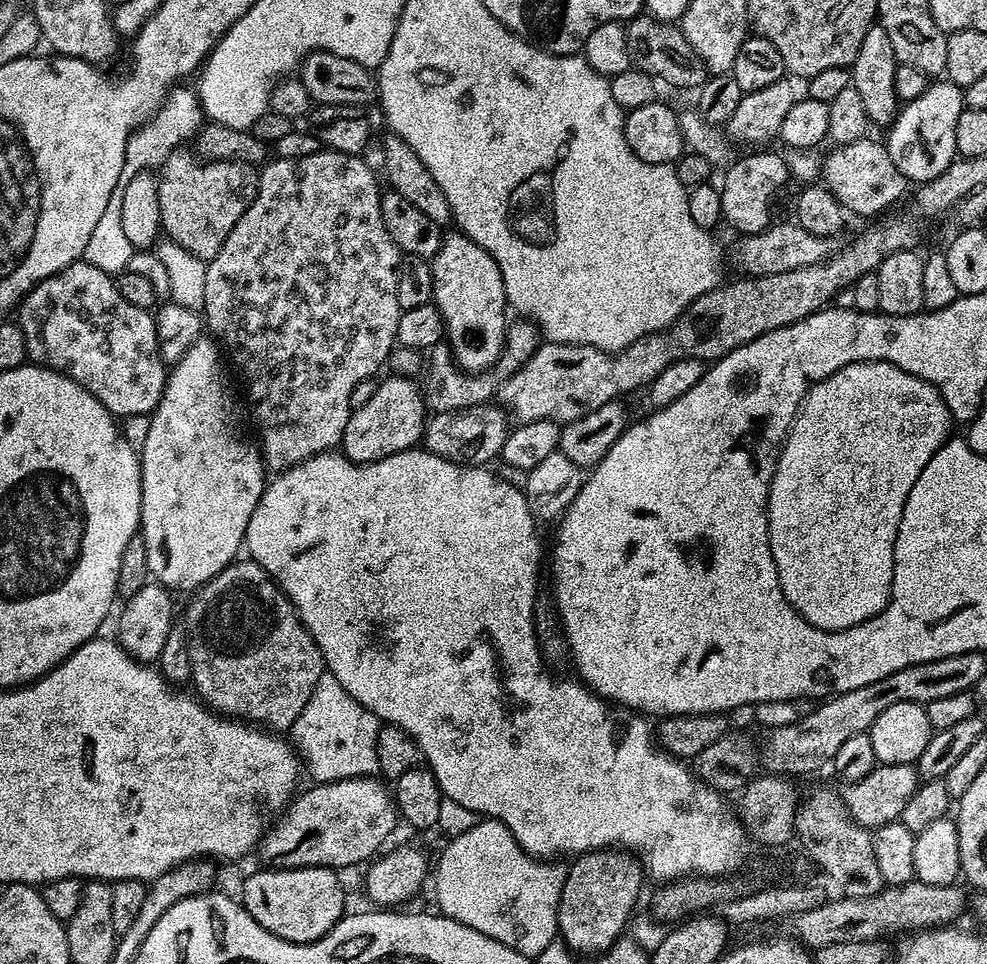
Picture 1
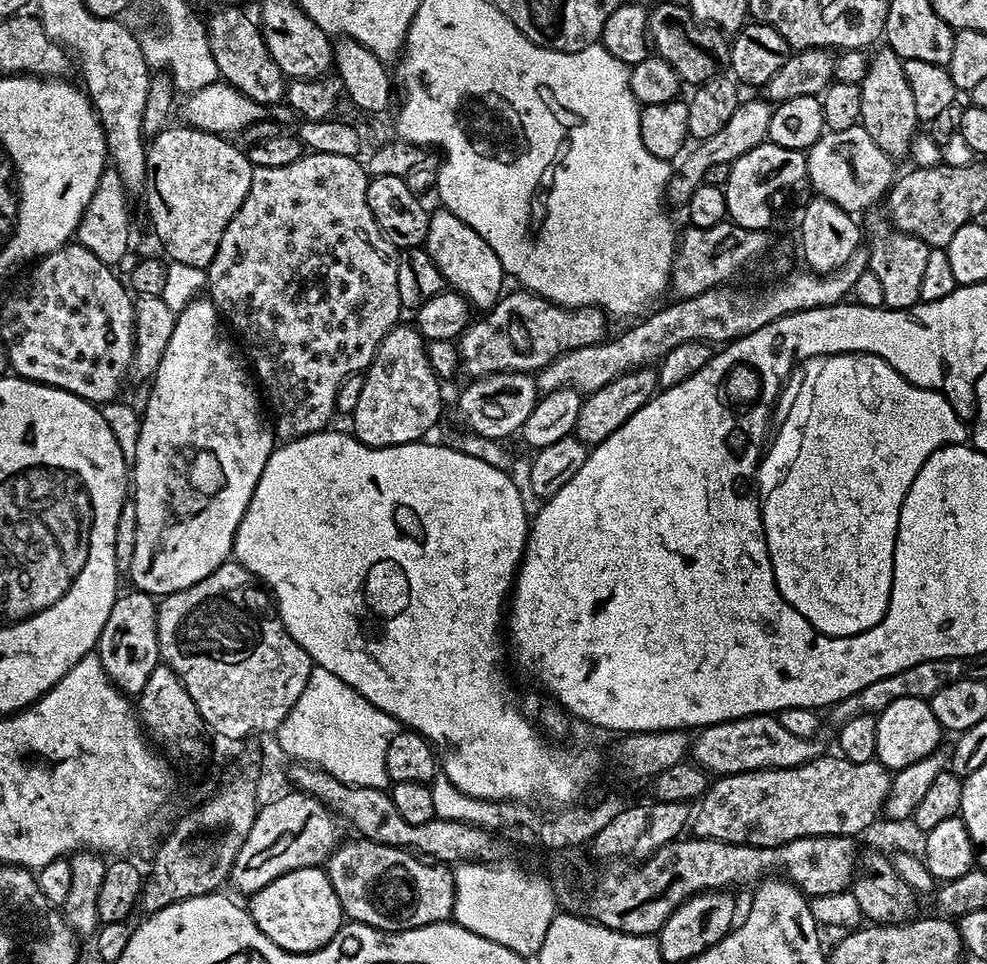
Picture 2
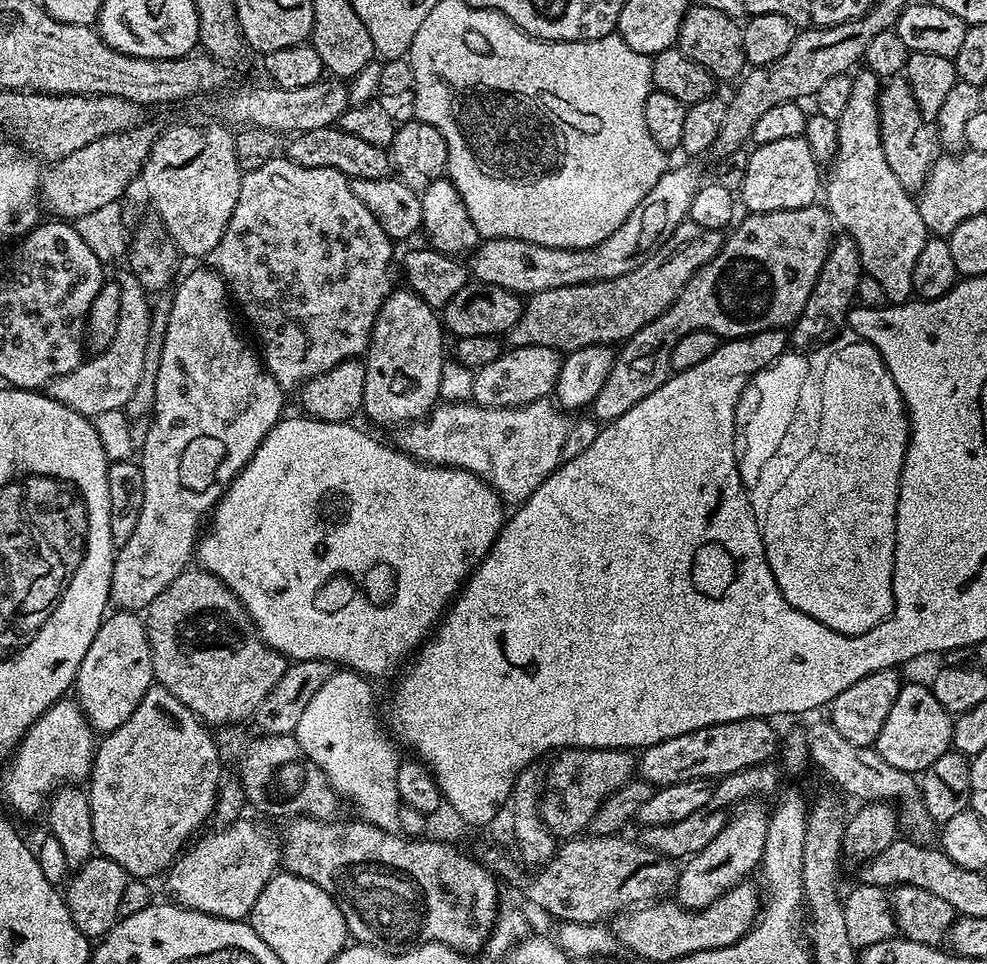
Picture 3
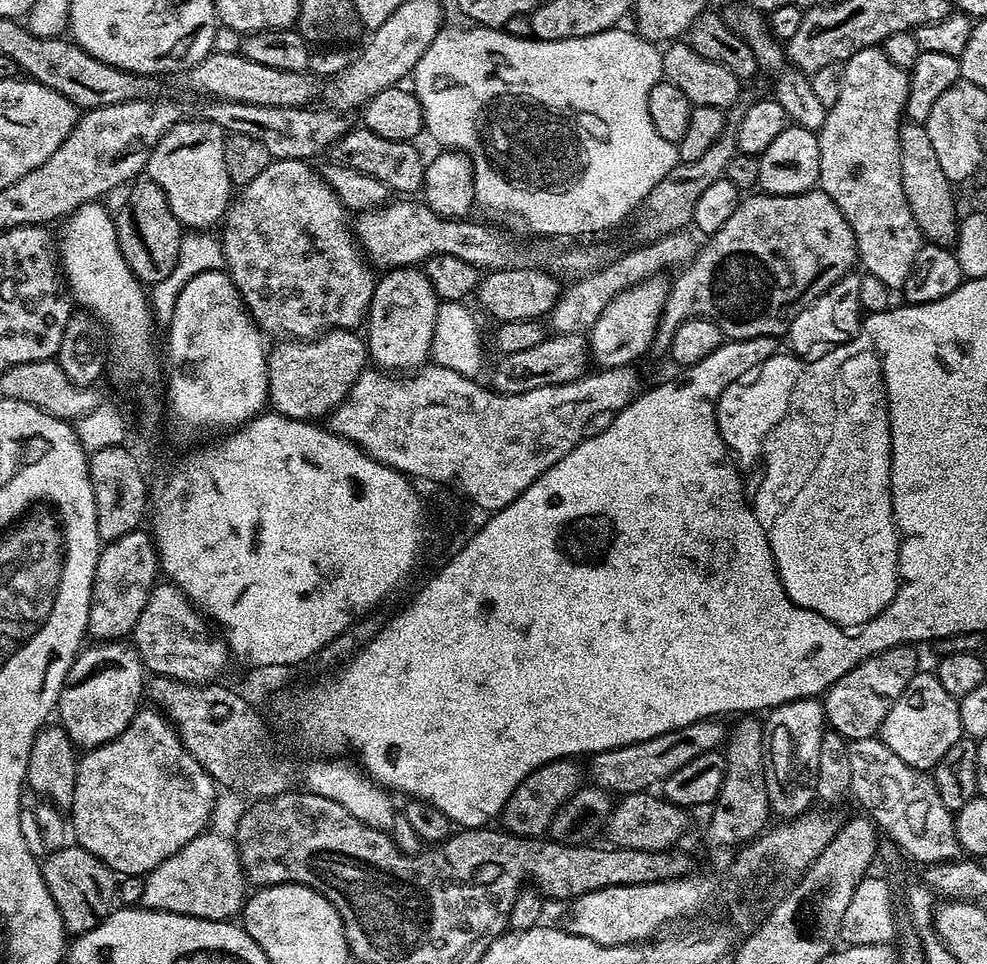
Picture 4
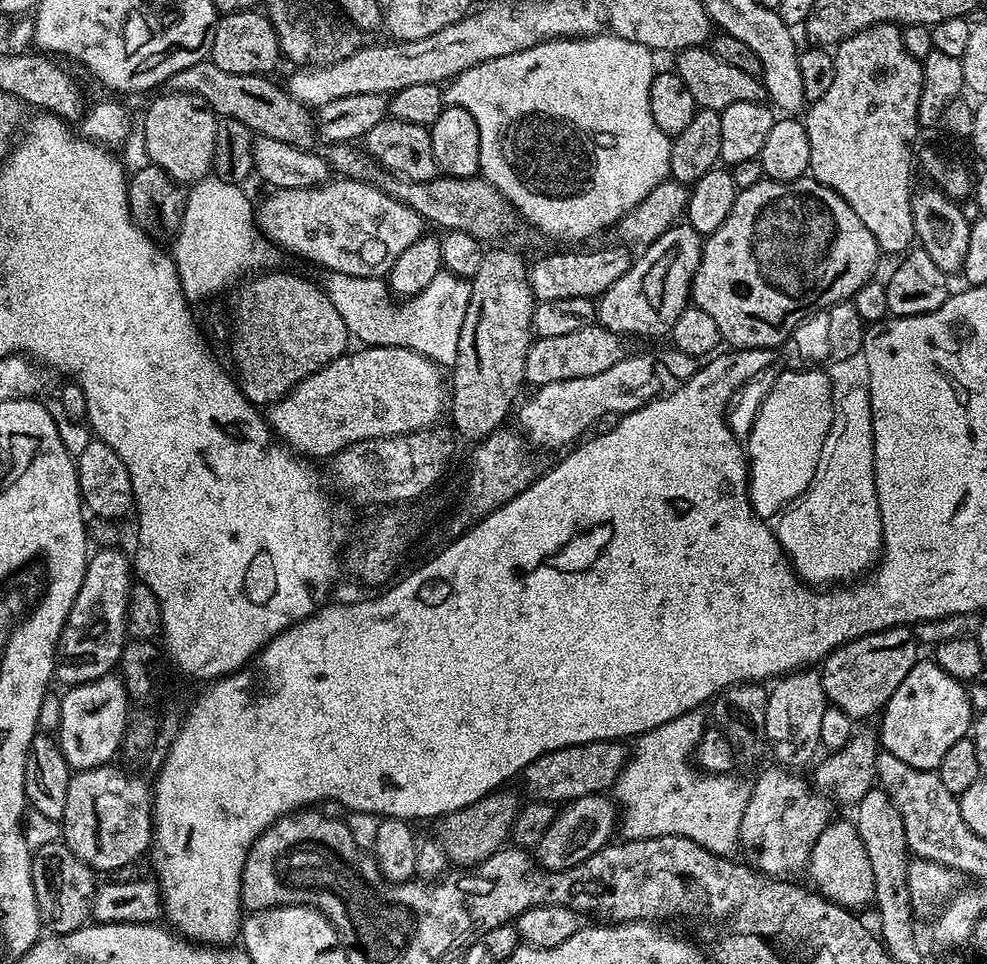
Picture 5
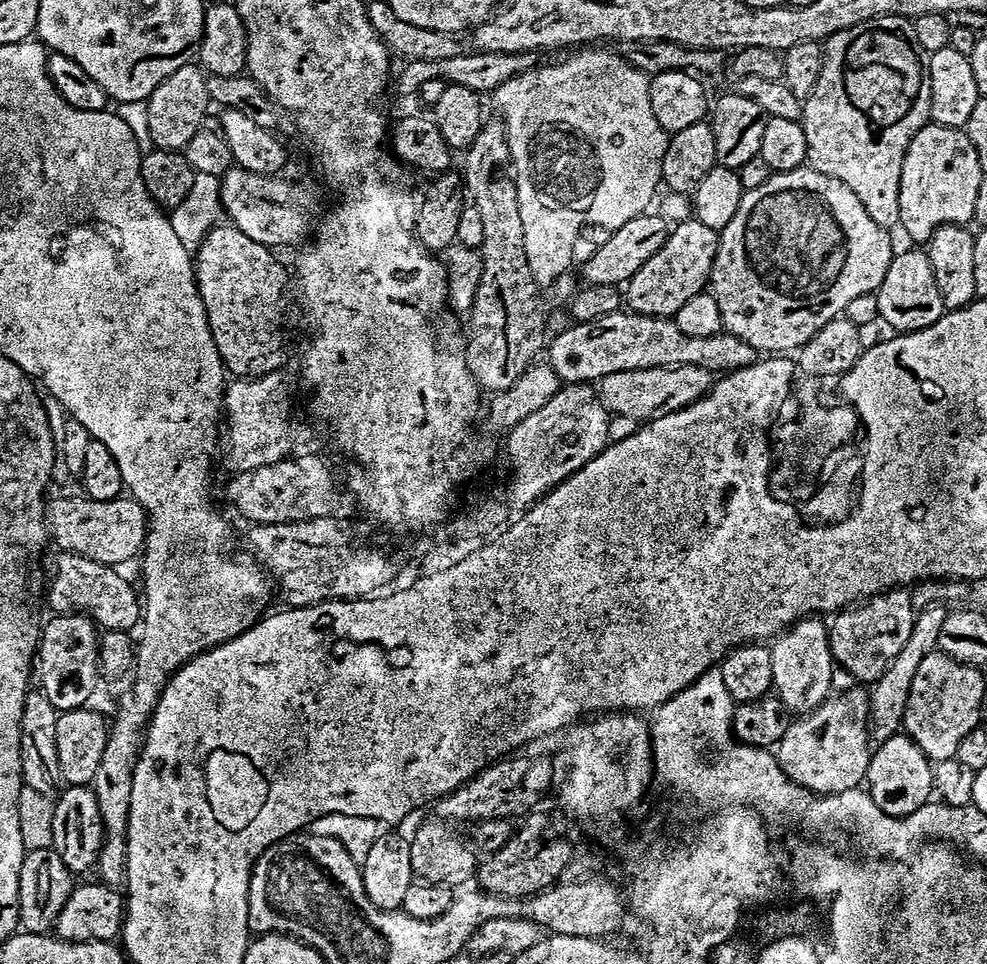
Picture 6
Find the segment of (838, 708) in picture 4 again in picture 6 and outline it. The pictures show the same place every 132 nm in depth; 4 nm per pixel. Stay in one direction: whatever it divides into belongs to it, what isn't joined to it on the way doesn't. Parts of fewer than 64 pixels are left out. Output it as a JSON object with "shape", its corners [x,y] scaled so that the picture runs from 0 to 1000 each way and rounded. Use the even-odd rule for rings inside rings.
{"shape":[[[909,608],[880,618],[858,631],[852,631],[842,640],[839,647],[839,669],[843,675],[843,684],[850,692],[860,696],[867,707],[887,707],[891,701],[903,691],[906,683],[914,675],[926,650],[929,632],[924,631],[924,618],[919,609]]]}

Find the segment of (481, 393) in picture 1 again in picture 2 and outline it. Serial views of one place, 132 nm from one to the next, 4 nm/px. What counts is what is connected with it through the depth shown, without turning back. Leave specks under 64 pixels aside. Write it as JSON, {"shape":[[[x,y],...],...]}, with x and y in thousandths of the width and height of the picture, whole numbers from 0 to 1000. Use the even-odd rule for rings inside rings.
{"shape":[[[522,302],[508,306],[507,312],[487,327],[490,328],[487,332],[485,329],[467,346],[465,377],[470,386],[475,386],[475,391],[485,392],[502,386],[542,388],[561,376],[561,371],[578,363],[607,357],[617,348],[617,329],[607,320],[570,320],[540,303]]]}

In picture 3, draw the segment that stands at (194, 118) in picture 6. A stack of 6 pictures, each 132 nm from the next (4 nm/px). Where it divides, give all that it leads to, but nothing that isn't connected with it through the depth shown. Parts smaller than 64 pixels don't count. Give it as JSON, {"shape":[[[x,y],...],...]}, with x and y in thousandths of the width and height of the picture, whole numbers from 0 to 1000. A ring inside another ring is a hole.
{"shape":[[[182,129],[163,136],[148,164],[144,179],[147,201],[187,267],[214,267],[225,251],[225,243],[241,210],[245,182],[241,164],[237,164],[238,146],[234,136],[231,138],[219,129],[208,133]]]}

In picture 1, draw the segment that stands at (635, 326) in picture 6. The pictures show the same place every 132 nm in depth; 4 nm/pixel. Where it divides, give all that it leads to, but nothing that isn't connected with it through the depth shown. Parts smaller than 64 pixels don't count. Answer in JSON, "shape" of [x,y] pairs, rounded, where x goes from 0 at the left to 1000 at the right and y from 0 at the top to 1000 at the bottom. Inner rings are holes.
{"shape":[[[493,418],[484,423],[469,423],[467,427],[441,428],[430,441],[429,464],[467,483],[490,483],[495,480],[493,477],[502,478],[515,453],[517,439],[510,422],[498,422]]]}

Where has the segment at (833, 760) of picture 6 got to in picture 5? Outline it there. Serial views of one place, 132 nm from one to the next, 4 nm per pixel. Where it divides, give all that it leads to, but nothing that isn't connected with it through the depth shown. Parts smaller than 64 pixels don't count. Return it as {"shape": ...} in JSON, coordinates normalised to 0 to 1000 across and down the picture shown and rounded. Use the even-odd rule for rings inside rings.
{"shape":[[[790,795],[781,796],[766,810],[761,810],[748,880],[750,884],[754,883],[753,891],[766,904],[785,911],[802,911],[805,905],[814,906],[818,901],[822,883],[841,854],[839,845],[844,835],[838,825],[825,820],[820,810],[819,814],[811,806],[814,804],[803,803]]]}

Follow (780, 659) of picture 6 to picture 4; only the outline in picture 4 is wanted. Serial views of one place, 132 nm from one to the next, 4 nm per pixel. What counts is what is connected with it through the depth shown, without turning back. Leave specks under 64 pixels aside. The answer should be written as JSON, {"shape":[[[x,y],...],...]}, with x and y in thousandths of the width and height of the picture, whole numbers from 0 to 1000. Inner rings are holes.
{"shape":[[[830,725],[805,726],[781,735],[774,753],[774,802],[781,845],[812,846],[824,837],[829,811],[830,771],[837,756],[835,732]]]}

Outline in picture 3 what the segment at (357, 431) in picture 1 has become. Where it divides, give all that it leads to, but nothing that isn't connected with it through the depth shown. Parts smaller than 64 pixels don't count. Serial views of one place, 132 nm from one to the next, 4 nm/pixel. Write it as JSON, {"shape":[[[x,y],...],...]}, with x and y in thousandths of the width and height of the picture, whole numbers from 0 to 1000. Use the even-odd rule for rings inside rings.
{"shape":[[[405,297],[398,301],[391,313],[387,313],[387,322],[383,322],[383,330],[377,339],[377,353],[373,356],[368,430],[373,430],[381,440],[401,440],[400,442],[429,436],[447,414],[446,397],[452,374],[450,349],[452,350],[452,341],[443,321],[428,313],[428,309],[424,309],[424,305],[412,298]]]}

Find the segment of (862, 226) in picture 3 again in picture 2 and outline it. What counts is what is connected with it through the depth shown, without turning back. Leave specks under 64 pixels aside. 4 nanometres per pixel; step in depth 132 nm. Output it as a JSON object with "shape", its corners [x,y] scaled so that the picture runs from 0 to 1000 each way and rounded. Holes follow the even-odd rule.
{"shape":[[[899,227],[883,228],[877,232],[877,260],[879,263],[878,281],[886,283],[894,297],[894,309],[898,320],[925,320],[933,314],[934,287],[938,277],[938,268],[942,268],[942,257],[928,245],[923,245],[913,237],[905,234]]]}

